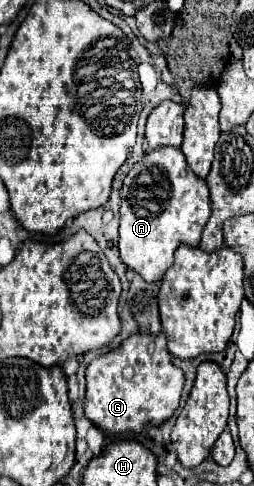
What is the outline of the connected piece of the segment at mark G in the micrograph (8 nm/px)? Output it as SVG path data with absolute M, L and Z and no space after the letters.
M137 333L137 335L131 335L129 339L125 339L121 343L121 347L109 351L107 355L95 357L87 365L87 391L85 391L83 415L95 427L99 427L105 435L119 435L119 433L127 433L127 431L137 433L147 425L157 427L163 421L167 421L175 413L175 409L179 407L183 383L185 383L183 371L171 363L165 333L161 333L159 337Z

